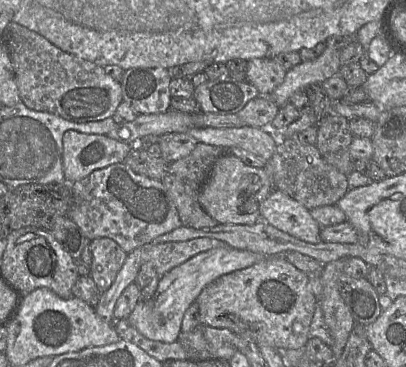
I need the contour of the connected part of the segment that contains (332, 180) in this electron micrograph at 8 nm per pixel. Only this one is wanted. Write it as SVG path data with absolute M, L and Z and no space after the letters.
M296 138L278 139L272 158L266 163L265 170L277 189L300 202L307 209L335 205L348 192L348 176L327 163L316 145L302 144Z

